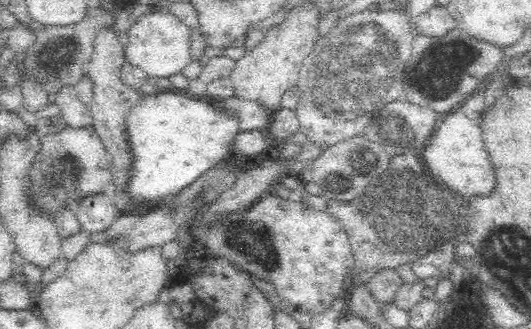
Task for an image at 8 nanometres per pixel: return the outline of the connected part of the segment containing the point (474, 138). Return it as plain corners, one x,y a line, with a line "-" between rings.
459,109
449,113
447,119
439,124
439,129
426,143
422,153
426,166
451,187
459,199
471,201
477,197
491,197
495,189
495,171
491,169
491,159
483,141
479,122
468,119

